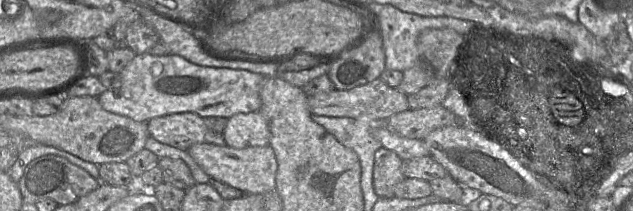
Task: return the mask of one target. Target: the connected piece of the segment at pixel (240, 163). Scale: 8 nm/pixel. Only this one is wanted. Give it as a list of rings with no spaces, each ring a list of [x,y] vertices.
[[[208,142],[192,145],[188,153],[212,179],[240,189],[243,193],[264,194],[276,190],[278,164],[272,146],[233,148]]]

